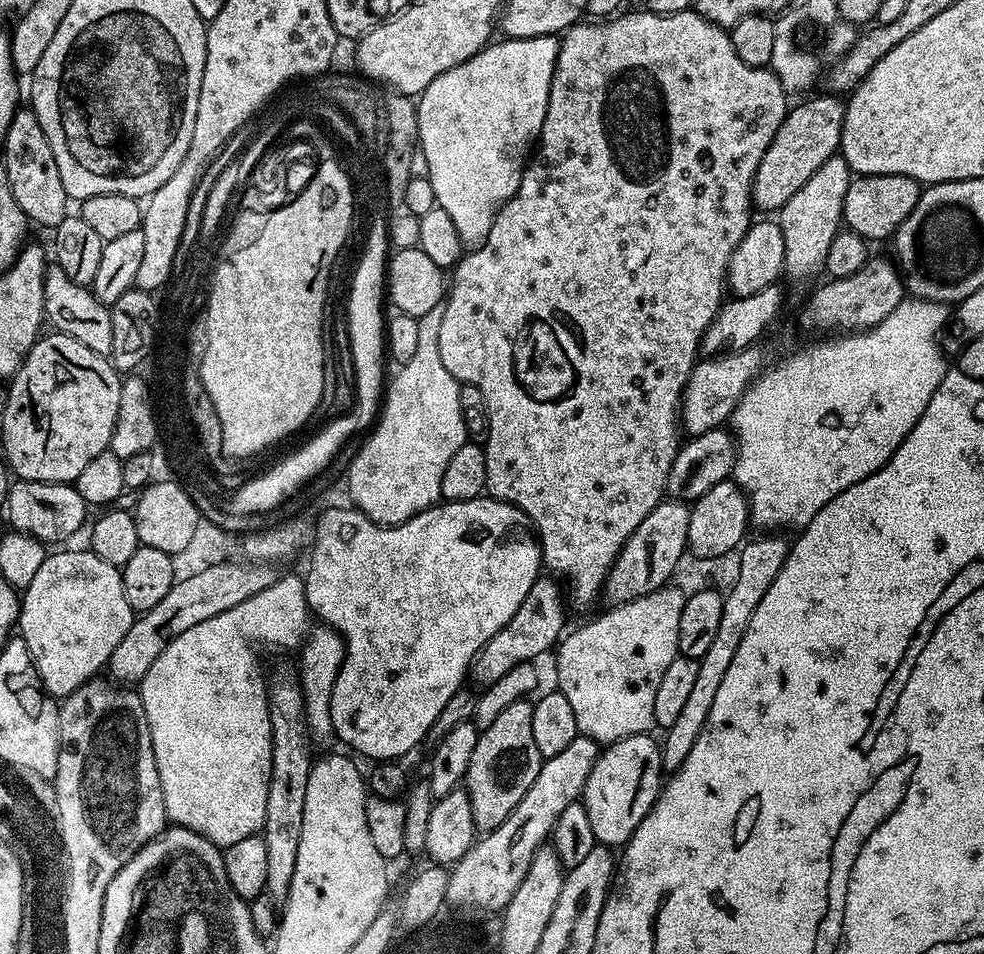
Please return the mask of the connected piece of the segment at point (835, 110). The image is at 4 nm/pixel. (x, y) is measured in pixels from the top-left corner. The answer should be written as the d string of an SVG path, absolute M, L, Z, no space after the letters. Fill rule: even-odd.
M823 94L813 100L804 100L800 105L789 107L788 116L778 126L778 134L774 134L774 142L762 154L762 162L758 162L758 170L752 183L752 203L761 213L772 214L783 208L802 186L822 166L822 162L837 155L842 138L842 122L844 121L845 101L836 94Z

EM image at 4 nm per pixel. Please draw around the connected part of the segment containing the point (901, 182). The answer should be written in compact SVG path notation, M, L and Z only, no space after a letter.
M878 174L849 179L842 201L842 220L847 231L858 234L863 240L875 242L895 237L902 222L914 210L922 185L920 181L902 174Z

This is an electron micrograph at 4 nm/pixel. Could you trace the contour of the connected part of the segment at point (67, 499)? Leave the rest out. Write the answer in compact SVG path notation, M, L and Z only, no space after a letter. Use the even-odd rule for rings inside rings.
M17 479L10 486L3 511L8 511L11 527L17 532L32 536L45 546L68 540L84 524L84 515L90 512L82 494L72 484L51 484L37 480Z

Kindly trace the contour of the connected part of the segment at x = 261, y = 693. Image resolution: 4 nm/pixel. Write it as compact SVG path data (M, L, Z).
M288 574L286 576L281 575L277 577L277 580L273 582L266 590L259 591L258 594L254 594L254 597L248 598L245 602L240 602L238 606L231 607L230 610L223 611L221 615L216 615L214 618L206 618L206 622L198 622L198 626L190 626L190 630L186 630L186 634L178 634L178 638L174 638L166 646L166 650L162 650L162 654L158 654L156 661L148 667L144 679L140 681L138 685L138 691L142 698L142 706L146 710L146 722L150 726L150 738L152 739L152 745L154 746L154 758L156 759L156 765L158 766L158 778L162 782L162 798L164 799L164 809L168 815L168 820L173 825L181 828L189 828L194 830L198 834L202 834L210 842L214 842L216 847L223 850L234 846L234 842L242 842L242 838L250 838L257 835L264 827L264 819L266 818L266 794L268 793L268 777L272 775L272 727L269 726L268 720L268 697L267 697L267 679L264 668L260 666L260 660L256 654L256 649L259 646L274 646L276 648L292 648L298 645L307 628L308 620L310 621L310 609L306 602L305 584L301 575Z

